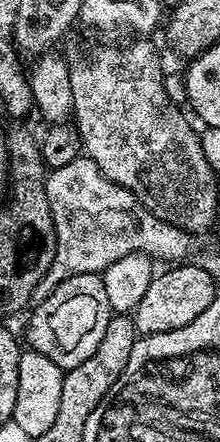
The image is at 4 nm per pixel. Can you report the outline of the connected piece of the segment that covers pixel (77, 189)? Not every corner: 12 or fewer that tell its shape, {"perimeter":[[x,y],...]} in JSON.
{"perimeter":[[88,156],[46,175],[55,258],[43,301],[75,274],[142,252],[185,262],[163,222]]}

